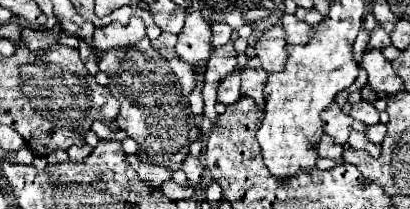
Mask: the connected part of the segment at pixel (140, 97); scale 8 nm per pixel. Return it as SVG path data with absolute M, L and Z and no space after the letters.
M143 38L137 44L123 46L109 52L99 52L99 68L111 76L109 90L121 102L117 126L135 140L147 140L147 158L157 166L177 166L189 154L189 146L197 140L195 114L189 110L187 96L181 94L181 86L167 60L153 50L151 42Z

